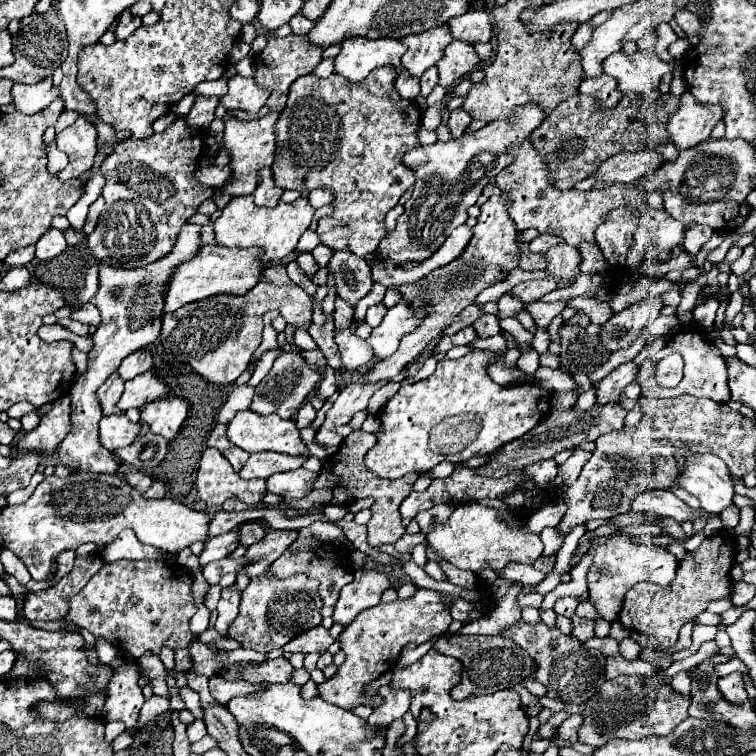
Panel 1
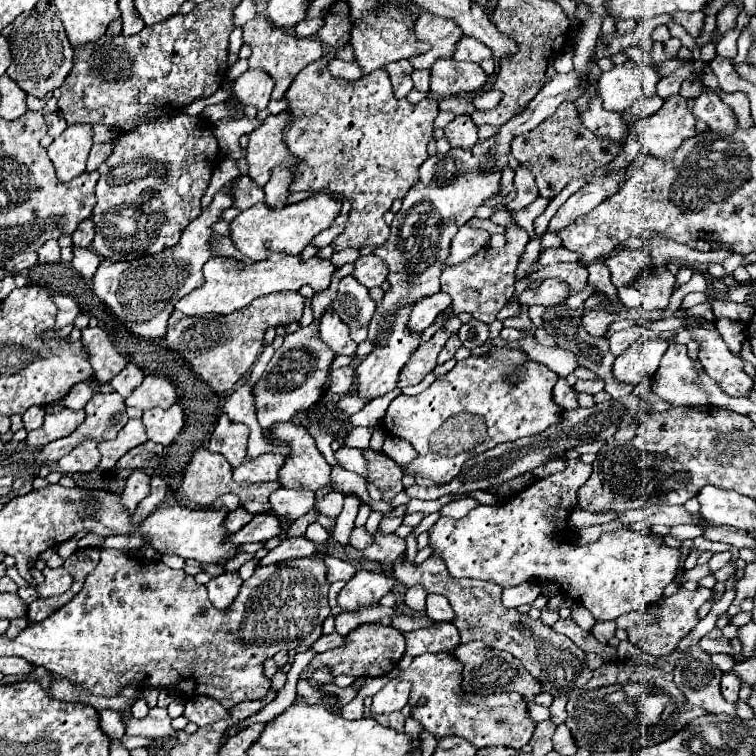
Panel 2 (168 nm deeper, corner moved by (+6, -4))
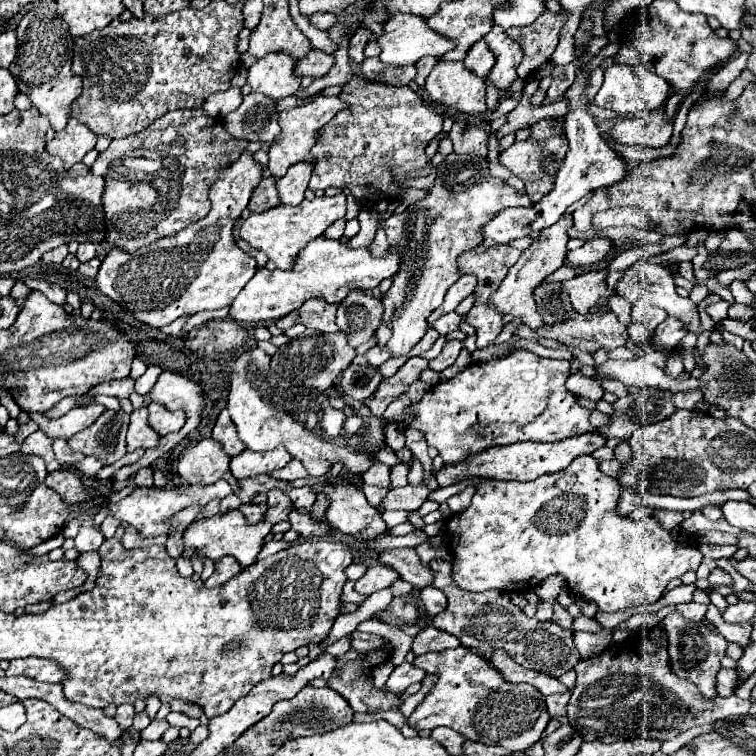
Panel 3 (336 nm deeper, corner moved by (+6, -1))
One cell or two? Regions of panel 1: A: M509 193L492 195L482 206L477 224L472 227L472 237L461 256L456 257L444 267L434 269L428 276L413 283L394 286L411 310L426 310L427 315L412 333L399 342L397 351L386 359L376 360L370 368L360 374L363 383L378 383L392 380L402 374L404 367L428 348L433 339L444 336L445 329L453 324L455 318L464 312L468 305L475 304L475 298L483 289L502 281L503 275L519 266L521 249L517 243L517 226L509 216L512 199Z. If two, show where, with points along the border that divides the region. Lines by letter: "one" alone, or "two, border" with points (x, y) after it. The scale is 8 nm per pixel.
A: one

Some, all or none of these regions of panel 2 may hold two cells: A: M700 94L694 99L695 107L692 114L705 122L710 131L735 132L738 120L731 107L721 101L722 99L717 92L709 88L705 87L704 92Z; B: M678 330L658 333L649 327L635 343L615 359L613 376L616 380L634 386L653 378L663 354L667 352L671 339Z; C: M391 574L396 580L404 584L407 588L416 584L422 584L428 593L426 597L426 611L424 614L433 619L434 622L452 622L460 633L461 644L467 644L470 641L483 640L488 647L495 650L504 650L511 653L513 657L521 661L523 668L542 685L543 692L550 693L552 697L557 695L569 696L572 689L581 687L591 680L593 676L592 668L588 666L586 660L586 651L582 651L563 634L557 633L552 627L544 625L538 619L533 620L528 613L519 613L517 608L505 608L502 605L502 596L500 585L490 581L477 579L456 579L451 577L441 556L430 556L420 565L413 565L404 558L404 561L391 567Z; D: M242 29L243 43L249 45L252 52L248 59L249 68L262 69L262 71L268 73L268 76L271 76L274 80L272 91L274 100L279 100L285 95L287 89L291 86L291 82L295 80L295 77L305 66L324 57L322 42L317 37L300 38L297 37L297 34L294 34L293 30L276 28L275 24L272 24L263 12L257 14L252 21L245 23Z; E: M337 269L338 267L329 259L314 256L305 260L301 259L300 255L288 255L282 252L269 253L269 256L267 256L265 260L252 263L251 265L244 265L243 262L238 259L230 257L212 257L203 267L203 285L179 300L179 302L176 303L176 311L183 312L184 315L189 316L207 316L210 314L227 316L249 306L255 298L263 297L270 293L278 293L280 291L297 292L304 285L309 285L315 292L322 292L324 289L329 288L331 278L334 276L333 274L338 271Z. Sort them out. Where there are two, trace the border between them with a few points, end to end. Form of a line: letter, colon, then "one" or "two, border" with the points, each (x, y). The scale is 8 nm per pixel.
A: one
B: one
C: two, border (428, 594), (439, 593), (445, 597), (453, 611), (452, 621)
D: one
E: one

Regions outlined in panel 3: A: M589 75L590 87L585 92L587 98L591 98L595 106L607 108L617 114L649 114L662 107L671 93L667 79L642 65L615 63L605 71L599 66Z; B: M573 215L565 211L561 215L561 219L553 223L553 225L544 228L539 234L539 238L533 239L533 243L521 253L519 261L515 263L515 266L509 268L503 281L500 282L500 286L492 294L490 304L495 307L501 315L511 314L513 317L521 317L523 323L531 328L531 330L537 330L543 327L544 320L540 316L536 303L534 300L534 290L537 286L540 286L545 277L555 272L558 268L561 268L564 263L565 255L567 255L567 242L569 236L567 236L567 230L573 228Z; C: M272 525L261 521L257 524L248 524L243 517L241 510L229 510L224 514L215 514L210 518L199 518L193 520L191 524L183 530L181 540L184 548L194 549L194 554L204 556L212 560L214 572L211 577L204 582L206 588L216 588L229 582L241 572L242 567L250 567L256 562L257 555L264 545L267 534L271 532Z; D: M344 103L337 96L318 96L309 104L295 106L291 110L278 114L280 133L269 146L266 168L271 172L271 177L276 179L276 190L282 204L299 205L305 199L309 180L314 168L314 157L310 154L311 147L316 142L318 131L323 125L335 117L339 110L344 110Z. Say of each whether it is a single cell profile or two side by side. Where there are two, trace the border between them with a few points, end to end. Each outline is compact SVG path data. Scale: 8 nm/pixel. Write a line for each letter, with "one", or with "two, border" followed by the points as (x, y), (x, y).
A: two, border (604, 71), (602, 83), (593, 99)
B: one
C: two, border (215, 563), (225, 556), (232, 556), (242, 566)
D: two, border (313, 163), (293, 163), (282, 176), (276, 179)

